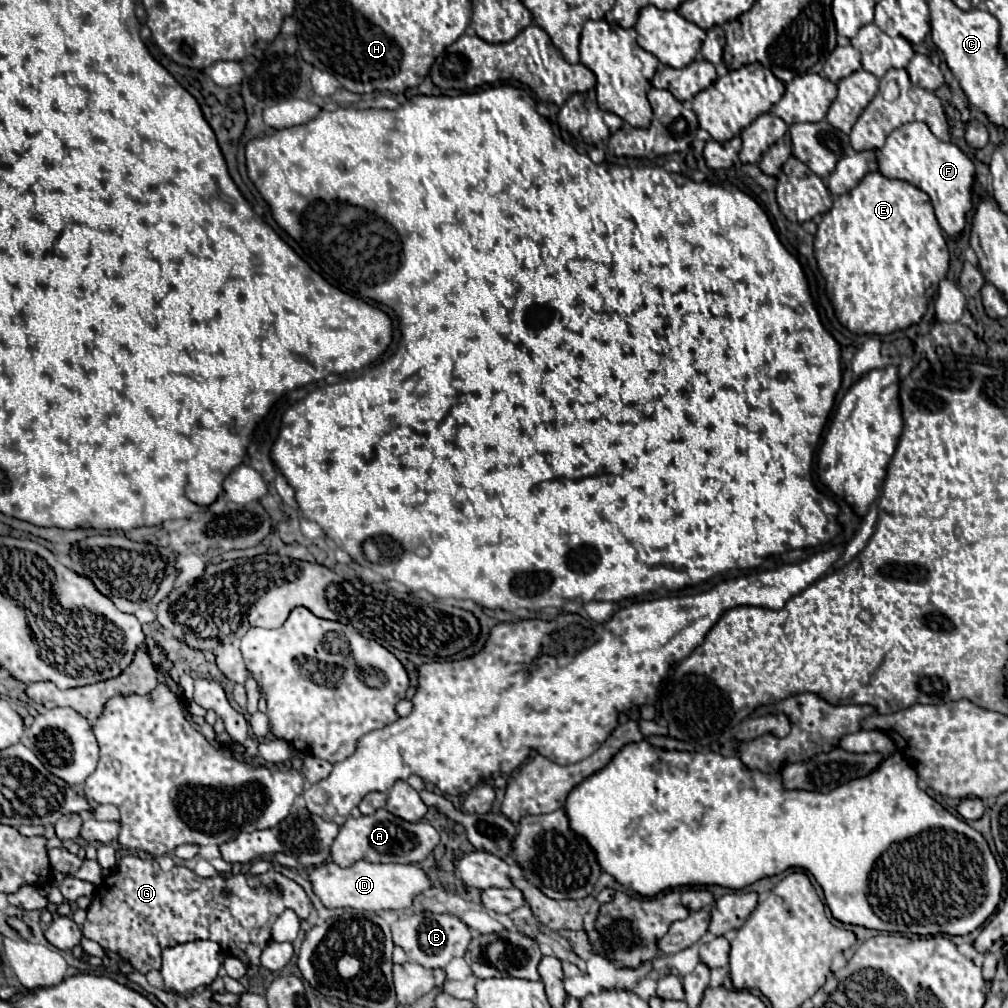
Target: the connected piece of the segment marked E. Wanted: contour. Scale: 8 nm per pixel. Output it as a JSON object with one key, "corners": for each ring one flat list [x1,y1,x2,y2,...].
{"corners":[[868,172,850,192,834,198,834,206,822,216,822,222,817,226,814,254,818,268,826,278,836,316,854,334,882,336,916,324,938,290,940,278,948,272,946,238,942,236,928,194,904,180,886,178,880,172]]}

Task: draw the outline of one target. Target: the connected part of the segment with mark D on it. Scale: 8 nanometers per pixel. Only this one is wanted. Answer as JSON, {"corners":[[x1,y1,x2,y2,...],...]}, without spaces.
{"corners":[[324,862,314,866,308,874,314,894,322,900,326,908,356,908,356,910,384,910,384,908,408,908,412,898,430,886,424,870,412,864,370,864,356,862,348,868,340,868,334,862]]}

